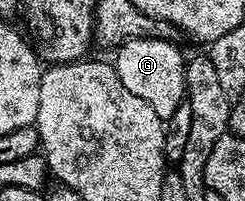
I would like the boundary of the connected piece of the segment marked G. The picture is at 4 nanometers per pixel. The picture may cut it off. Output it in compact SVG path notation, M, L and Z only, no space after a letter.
M134 38L118 47L116 54L119 55L113 58L121 84L125 84L133 96L145 100L145 104L149 104L149 108L153 108L153 112L157 112L157 116L164 120L177 112L187 96L187 68L179 48L176 43L160 38Z

